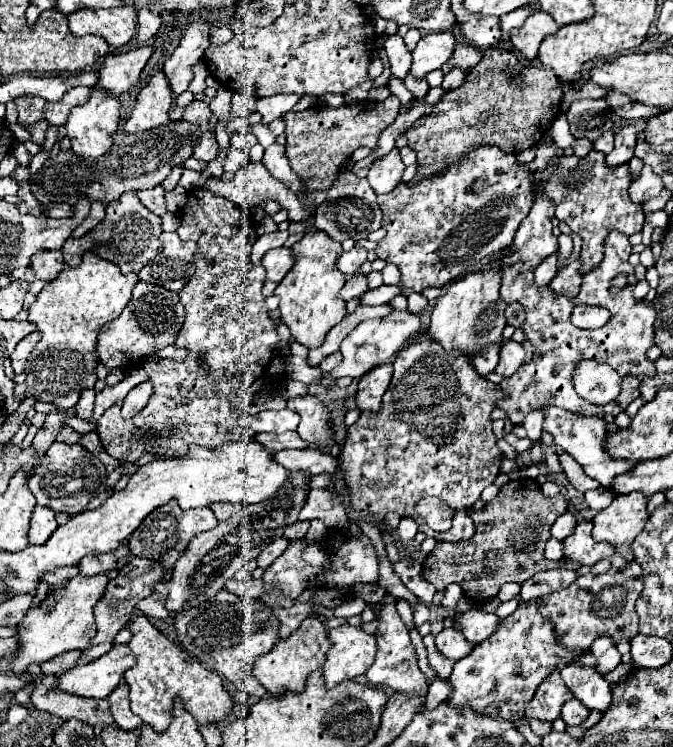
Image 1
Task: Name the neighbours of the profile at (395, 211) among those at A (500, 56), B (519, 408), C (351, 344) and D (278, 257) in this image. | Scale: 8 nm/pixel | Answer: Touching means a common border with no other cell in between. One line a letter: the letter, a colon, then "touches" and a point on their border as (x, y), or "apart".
A: touches (465, 155)
B: touches (522, 219)
C: apart
D: apart

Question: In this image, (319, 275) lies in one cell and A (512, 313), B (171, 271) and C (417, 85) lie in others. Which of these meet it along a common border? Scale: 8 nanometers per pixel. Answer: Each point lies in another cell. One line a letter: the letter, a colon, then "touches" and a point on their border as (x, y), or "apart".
A: apart
B: apart
C: apart

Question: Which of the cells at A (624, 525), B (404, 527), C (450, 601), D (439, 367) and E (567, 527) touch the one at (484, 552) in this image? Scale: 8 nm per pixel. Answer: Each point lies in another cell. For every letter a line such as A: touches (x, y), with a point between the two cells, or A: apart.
A: apart
B: apart
C: touches (458, 584)
D: touches (462, 539)
E: touches (555, 520)

